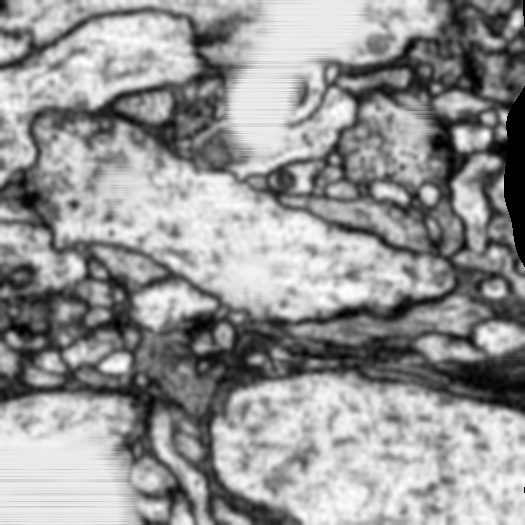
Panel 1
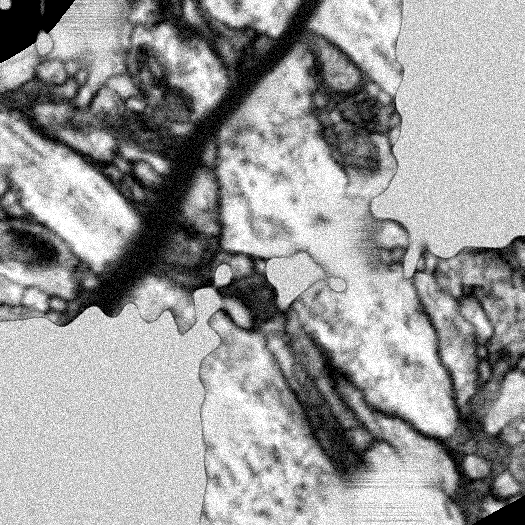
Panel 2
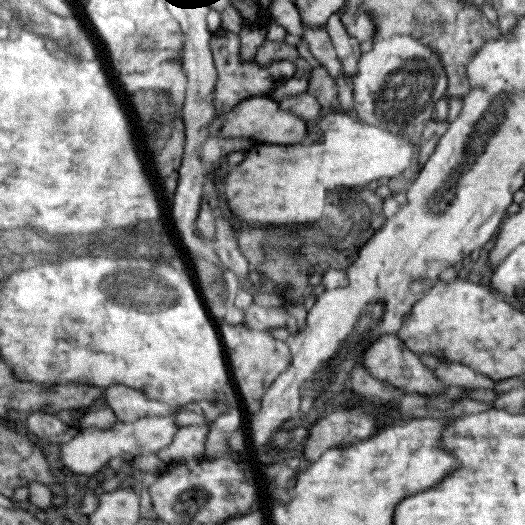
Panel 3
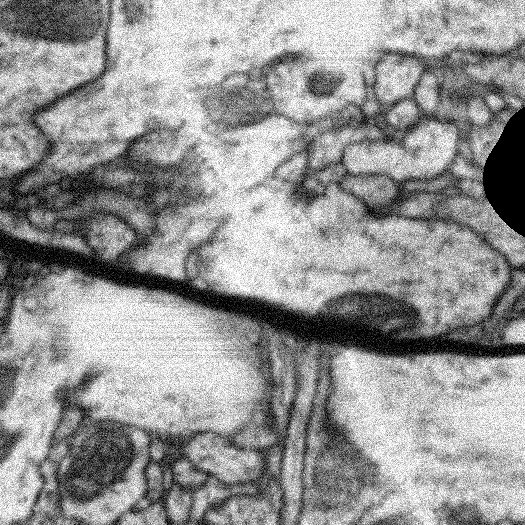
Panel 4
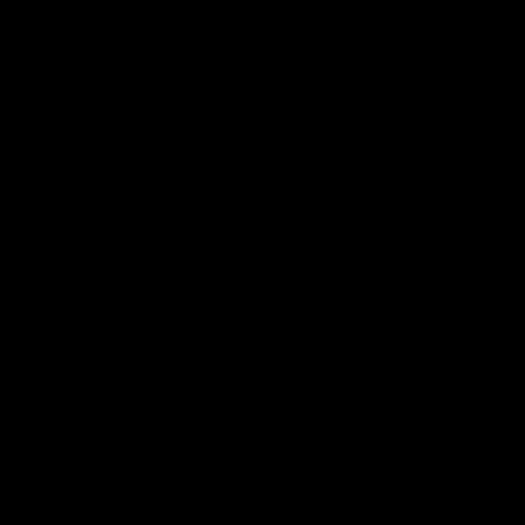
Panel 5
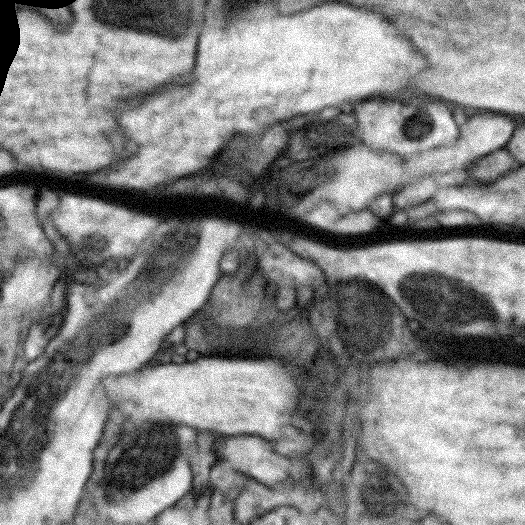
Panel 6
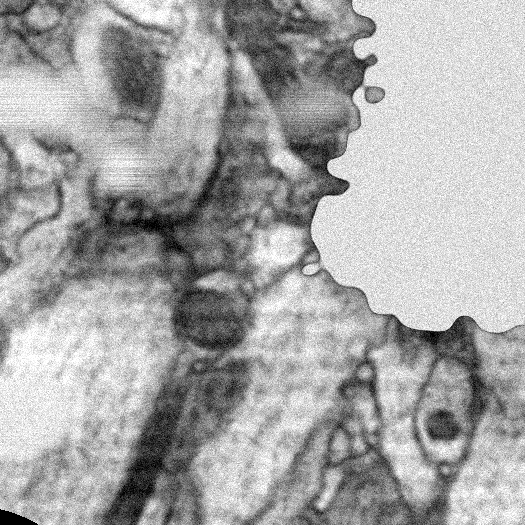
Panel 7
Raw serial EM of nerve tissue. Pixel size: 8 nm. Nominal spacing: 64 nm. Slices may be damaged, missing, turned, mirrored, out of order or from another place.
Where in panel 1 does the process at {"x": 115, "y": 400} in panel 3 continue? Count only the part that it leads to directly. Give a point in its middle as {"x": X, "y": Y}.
{"x": 342, "y": 190}

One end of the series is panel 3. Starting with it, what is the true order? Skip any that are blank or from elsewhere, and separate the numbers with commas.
3, 4, 6, 7, 2, 1

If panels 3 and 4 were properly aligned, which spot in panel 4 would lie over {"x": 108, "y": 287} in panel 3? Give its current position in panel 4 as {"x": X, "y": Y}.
{"x": 403, "y": 316}

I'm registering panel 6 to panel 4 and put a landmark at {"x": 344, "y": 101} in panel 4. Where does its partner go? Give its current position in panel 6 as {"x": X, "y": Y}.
{"x": 436, "y": 148}

